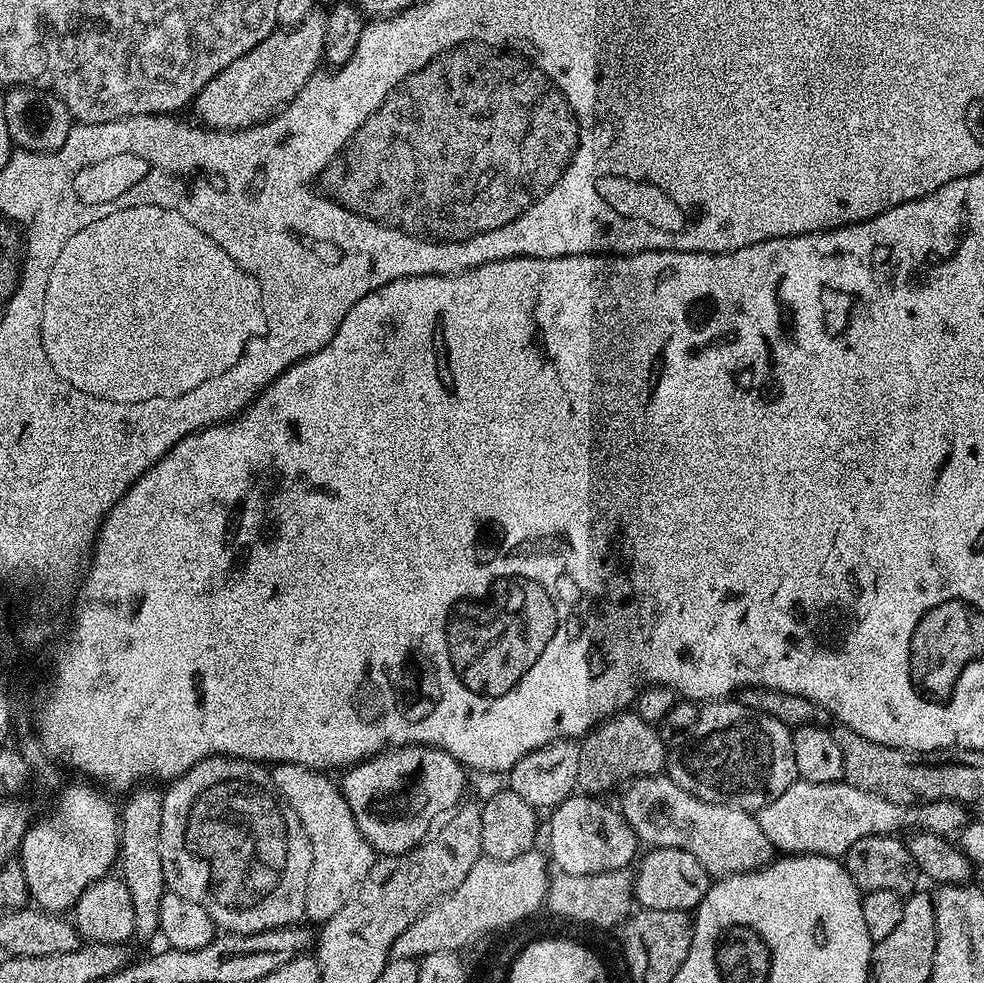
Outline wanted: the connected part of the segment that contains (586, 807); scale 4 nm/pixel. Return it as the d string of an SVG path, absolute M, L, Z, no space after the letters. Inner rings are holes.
M573 794L566 798L566 802L551 809L547 851L551 863L555 867L557 864L560 867L557 869L563 875L598 874L628 868L637 859L638 841L634 830L615 807L607 808L602 801L603 799L587 794Z

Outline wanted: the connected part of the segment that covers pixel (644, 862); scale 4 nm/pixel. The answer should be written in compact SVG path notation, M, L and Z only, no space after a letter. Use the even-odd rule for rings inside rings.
M652 848L645 852L648 853L639 857L634 868L635 903L650 910L682 910L686 913L695 910L702 898L706 898L710 887L710 877L702 862L698 862L694 854L677 848Z

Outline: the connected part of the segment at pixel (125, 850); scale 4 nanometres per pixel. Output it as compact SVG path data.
M152 784L138 786L127 795L124 808L120 810L120 833L119 833L119 867L122 866L120 878L124 881L128 891L130 891L131 902L134 905L135 914L135 941L144 944L150 943L154 938L157 939L160 920L161 902L166 891L165 875L162 871L161 854L161 826L162 826L162 802L164 801L163 791Z

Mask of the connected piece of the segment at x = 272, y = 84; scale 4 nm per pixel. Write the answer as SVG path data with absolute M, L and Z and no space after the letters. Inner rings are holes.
M311 14L291 30L274 30L258 46L242 54L242 58L234 58L226 70L214 74L194 101L199 123L213 130L236 132L263 123L288 104L323 61L324 19L323 15Z

